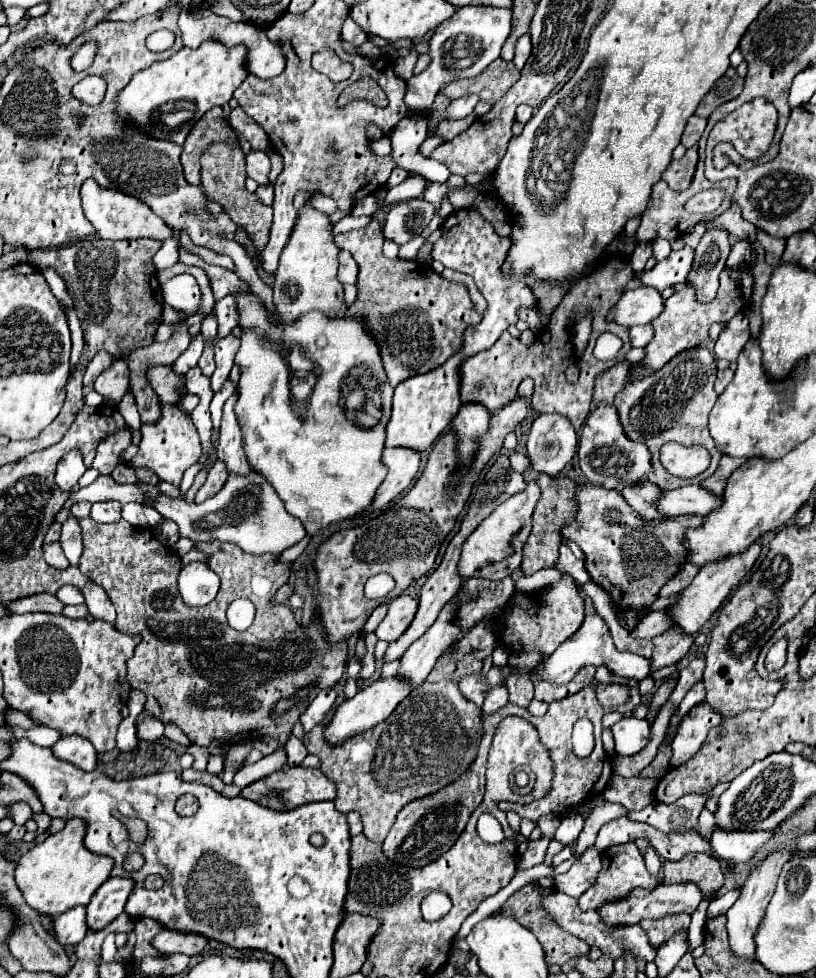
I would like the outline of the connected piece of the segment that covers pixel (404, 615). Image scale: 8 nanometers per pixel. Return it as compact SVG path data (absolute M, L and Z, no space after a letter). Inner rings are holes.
M399 595L389 603L389 611L385 615L385 619L379 623L379 627L375 629L377 639L383 641L395 641L397 637L403 635L403 631L409 627L409 623L413 621L413 613L417 609L417 601L409 595Z

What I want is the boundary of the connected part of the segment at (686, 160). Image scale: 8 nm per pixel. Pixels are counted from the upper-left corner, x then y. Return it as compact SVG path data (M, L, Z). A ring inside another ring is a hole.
M691 147L687 149L687 153L683 155L683 159L679 161L673 161L665 171L663 171L663 181L667 181L669 189L675 189L675 191L685 191L691 181L693 181L693 173L695 173L695 167L697 167L697 147Z

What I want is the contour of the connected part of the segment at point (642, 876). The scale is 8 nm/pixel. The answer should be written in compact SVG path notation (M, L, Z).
M635 843L615 845L615 847L607 849L601 859L603 859L603 867L601 867L601 871L599 871L597 883L595 883L593 887L589 887L589 889L579 897L579 907L581 907L583 911L597 909L599 905L603 905L603 901L615 901L615 899L619 899L619 897L625 897L625 895L627 895L631 889L635 889L635 887L653 889L653 887L659 885L659 879L647 873L643 855L639 853L639 849L637 849Z

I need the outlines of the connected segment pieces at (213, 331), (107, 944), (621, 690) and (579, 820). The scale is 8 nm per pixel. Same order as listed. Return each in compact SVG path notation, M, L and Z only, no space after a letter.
M213 313L207 315L207 319L201 323L201 335L203 336L205 345L210 345L211 339L217 337L217 319L215 319Z
M110 933L103 942L101 957L107 962L112 962L114 961L116 953L115 934Z
M601 685L599 687L599 701L607 705L607 709L613 709L627 701L627 687L623 685Z
M569 815L569 817L565 817L565 819L561 821L559 829L555 831L555 839L557 839L559 843L563 843L565 847L569 847L569 845L573 845L573 843L577 841L579 833L583 831L583 825L585 825L583 817L579 817L579 815Z

